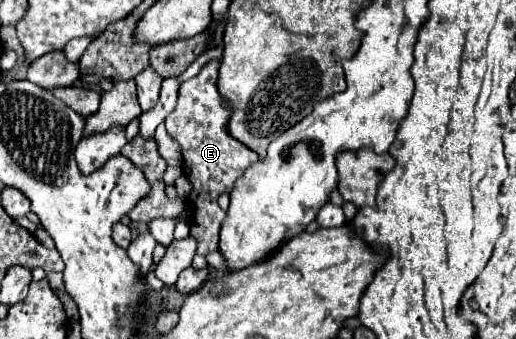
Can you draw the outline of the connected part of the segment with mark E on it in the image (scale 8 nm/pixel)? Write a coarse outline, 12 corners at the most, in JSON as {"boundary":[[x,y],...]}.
{"boundary":[[221,61],[179,89],[167,133],[193,185],[191,235],[217,251],[229,193],[259,159],[233,139]]}

